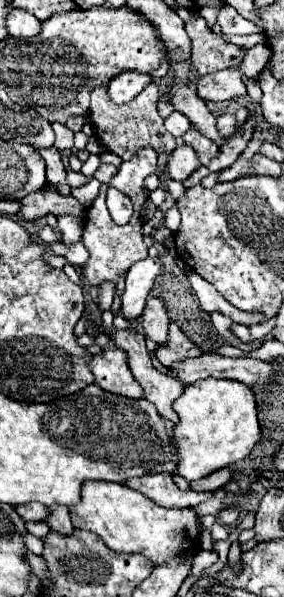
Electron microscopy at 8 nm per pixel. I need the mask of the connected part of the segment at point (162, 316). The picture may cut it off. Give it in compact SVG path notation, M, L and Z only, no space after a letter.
M148 296L146 306L144 306L144 312L142 312L140 318L142 318L144 334L146 334L150 340L154 340L156 344L166 342L170 318L168 318L168 314L166 314L166 308L164 308L164 302L162 302L162 300Z

